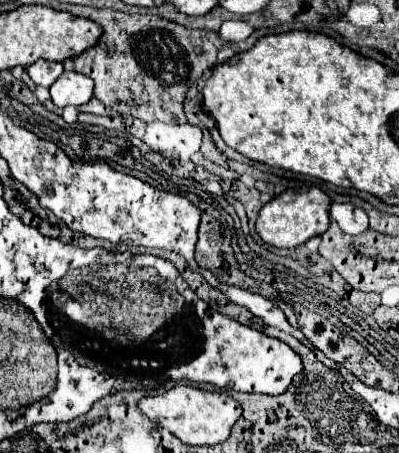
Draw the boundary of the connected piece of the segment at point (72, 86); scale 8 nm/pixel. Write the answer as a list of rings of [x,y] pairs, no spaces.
[[[63,71],[61,79],[49,87],[51,99],[57,107],[79,107],[93,97],[93,81],[77,71]]]

